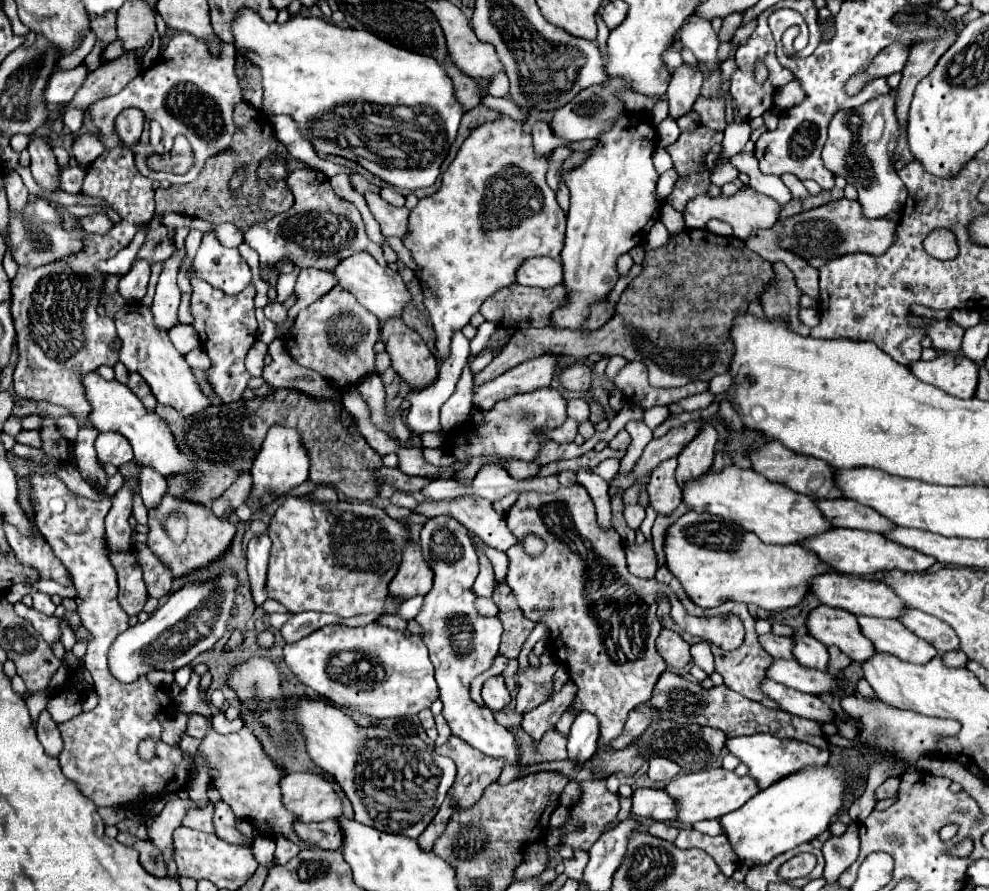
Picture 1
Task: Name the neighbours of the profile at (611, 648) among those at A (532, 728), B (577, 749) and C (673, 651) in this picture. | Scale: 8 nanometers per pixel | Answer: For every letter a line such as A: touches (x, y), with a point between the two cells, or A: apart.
A: touches (575, 692)
B: touches (598, 725)
C: touches (658, 652)

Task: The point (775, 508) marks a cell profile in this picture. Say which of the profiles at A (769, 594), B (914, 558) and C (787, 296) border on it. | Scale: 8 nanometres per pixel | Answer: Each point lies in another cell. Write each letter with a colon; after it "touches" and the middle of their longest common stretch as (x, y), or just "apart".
A: touches (742, 528)
B: touches (814, 534)
C: apart

